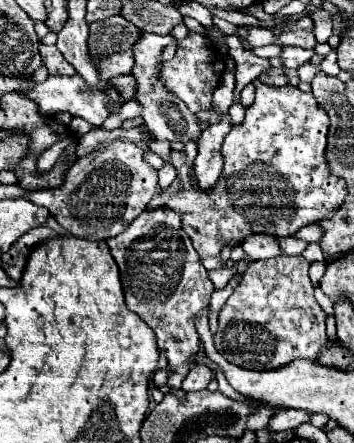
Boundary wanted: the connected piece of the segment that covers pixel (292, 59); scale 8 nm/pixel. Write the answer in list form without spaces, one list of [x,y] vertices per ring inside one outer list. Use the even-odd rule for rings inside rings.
[[[282,45],[282,53],[278,57],[280,57],[282,65],[286,65],[286,69],[298,69],[306,61],[310,61],[312,55],[314,55],[312,49],[300,49],[300,47]]]

